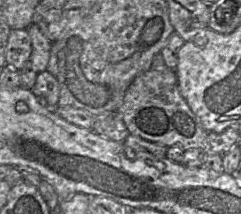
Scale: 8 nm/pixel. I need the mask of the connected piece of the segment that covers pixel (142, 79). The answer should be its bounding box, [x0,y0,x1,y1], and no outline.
[118,68,210,154]

